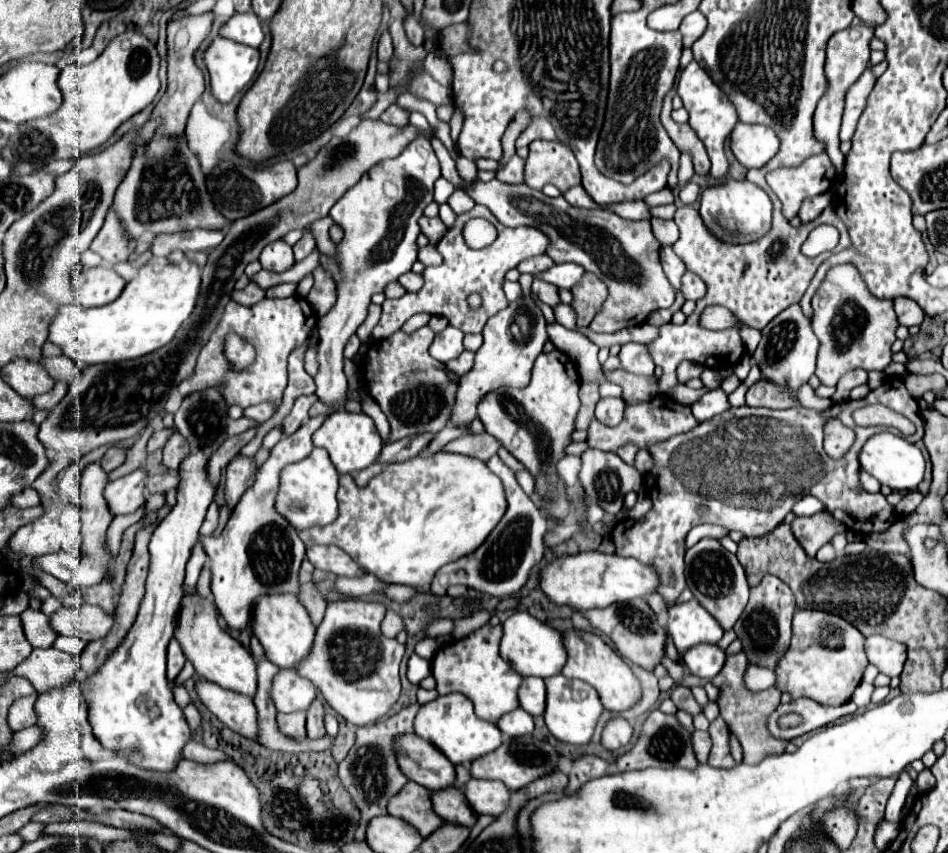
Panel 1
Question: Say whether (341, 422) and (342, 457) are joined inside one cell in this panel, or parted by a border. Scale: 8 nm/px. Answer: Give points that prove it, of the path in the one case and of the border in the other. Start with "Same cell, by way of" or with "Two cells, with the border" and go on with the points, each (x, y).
Same cell, by way of (340, 440)

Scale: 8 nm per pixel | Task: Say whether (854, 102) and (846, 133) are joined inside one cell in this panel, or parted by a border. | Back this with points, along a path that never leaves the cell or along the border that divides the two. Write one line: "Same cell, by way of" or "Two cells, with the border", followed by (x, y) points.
Same cell, by way of (848, 108)

